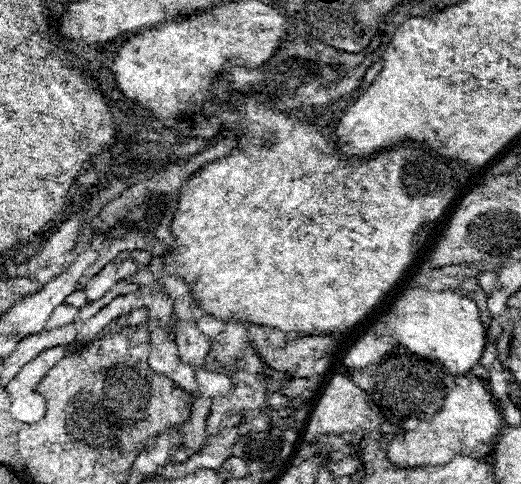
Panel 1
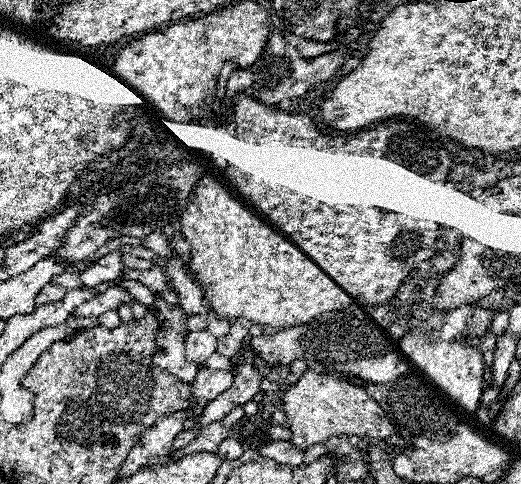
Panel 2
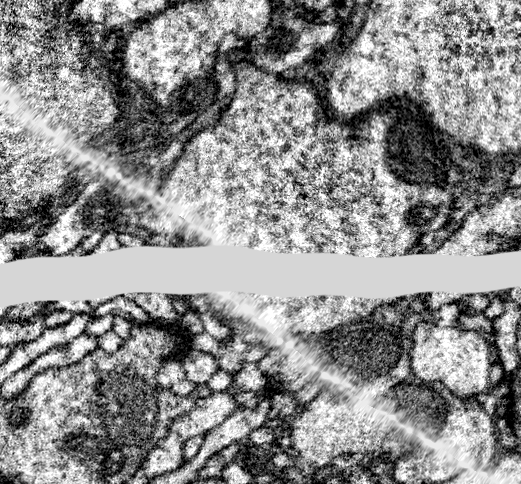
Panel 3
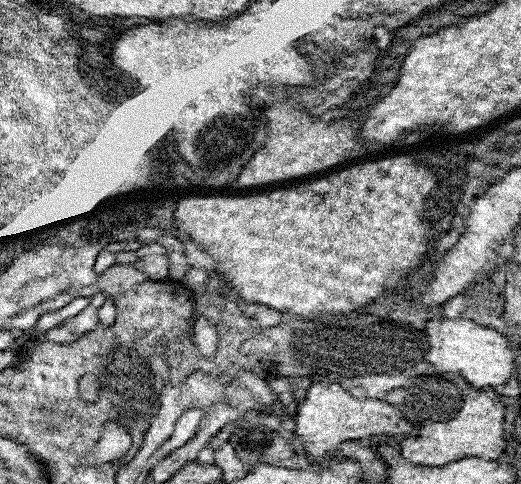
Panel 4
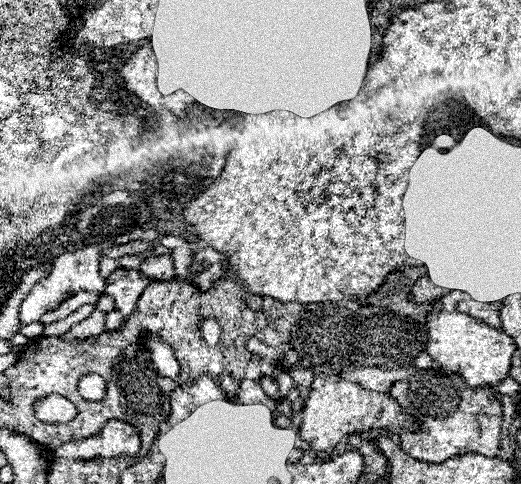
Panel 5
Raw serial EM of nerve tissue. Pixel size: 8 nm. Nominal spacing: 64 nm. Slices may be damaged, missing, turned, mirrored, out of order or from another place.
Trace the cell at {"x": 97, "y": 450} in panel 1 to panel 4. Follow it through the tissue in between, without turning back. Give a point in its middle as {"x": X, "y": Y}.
{"x": 156, "y": 317}

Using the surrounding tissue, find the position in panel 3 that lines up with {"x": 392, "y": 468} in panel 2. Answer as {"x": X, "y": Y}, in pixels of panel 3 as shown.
{"x": 393, "y": 479}

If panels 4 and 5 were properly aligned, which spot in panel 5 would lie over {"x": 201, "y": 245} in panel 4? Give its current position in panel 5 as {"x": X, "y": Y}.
{"x": 209, "y": 246}

